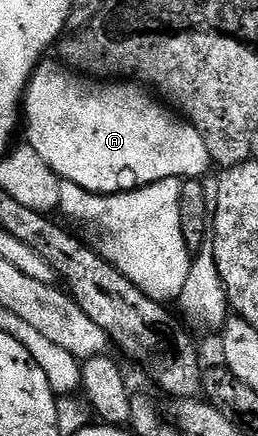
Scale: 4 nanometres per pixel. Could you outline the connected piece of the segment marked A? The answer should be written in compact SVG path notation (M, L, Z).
M51 58L44 59L35 68L31 75L31 81L27 83L27 91L23 93L23 107L21 109L21 124L27 127L26 143L33 150L41 154L41 158L56 172L60 180L68 180L77 186L81 186L85 192L93 192L96 196L116 196L119 192L135 192L138 188L144 188L150 184L156 184L162 180L198 180L206 177L213 168L213 161L209 154L209 146L205 146L205 138L186 120L180 118L170 107L164 106L148 89L135 82L100 82L95 78L88 78L78 72L71 71L62 63L54 64Z

